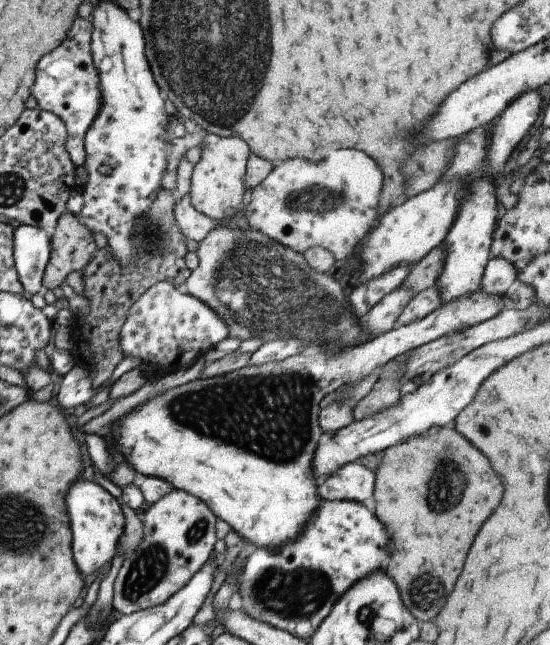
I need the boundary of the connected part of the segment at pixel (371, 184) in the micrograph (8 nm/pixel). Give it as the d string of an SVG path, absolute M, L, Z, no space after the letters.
M342 150L330 162L312 164L288 160L273 170L252 190L252 200L244 207L248 225L270 239L304 253L310 246L330 250L337 260L348 260L357 245L369 234L378 218L382 172L376 162L358 150Z

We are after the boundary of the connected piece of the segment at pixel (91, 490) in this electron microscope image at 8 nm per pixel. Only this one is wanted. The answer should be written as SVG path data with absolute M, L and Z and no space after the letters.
M88 473L78 478L65 493L65 508L72 534L73 560L85 577L100 570L116 556L118 540L122 536L125 517L118 500L91 478Z

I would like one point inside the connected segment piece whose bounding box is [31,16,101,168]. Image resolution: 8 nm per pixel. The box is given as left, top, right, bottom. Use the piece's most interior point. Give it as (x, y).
(67, 84)

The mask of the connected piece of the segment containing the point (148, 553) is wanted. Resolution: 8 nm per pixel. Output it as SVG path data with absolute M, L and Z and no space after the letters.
M173 489L161 500L153 503L144 516L145 538L139 550L125 558L113 585L113 608L123 615L162 605L179 592L207 564L211 558L218 536L215 525L217 517L199 497L181 489Z

